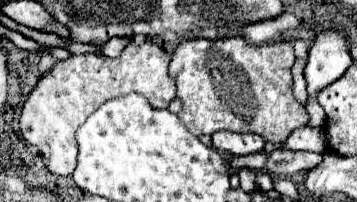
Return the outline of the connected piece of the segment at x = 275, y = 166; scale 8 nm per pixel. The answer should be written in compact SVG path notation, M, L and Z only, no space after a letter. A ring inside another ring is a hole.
M277 148L269 154L265 170L277 176L291 176L295 172L315 168L321 162L321 158L323 154L315 154L315 152L293 152L293 150Z

